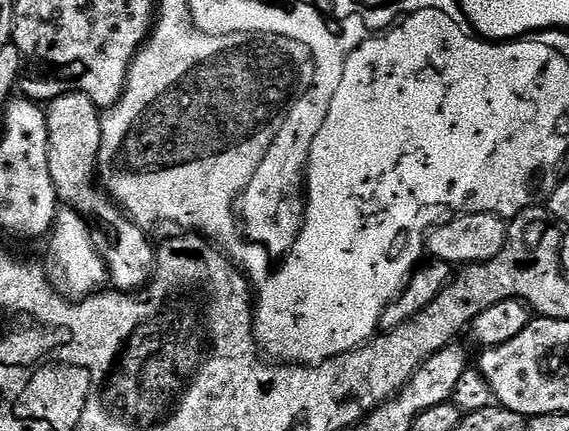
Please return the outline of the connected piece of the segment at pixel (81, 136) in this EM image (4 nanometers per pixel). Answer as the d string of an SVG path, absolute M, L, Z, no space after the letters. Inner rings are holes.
M66 91L62 97L54 99L45 109L47 119L47 135L49 136L49 166L51 167L51 179L55 183L55 191L62 202L65 201L70 210L80 214L82 218L94 221L101 228L101 234L96 234L95 248L101 254L102 259L108 265L109 278L114 290L125 293L137 293L144 290L149 284L155 268L155 249L147 238L146 230L141 229L134 223L132 218L125 215L121 206L117 204L105 192L104 188L99 187L95 178L98 176L97 156L101 146L101 118L102 110L97 108L87 95Z

